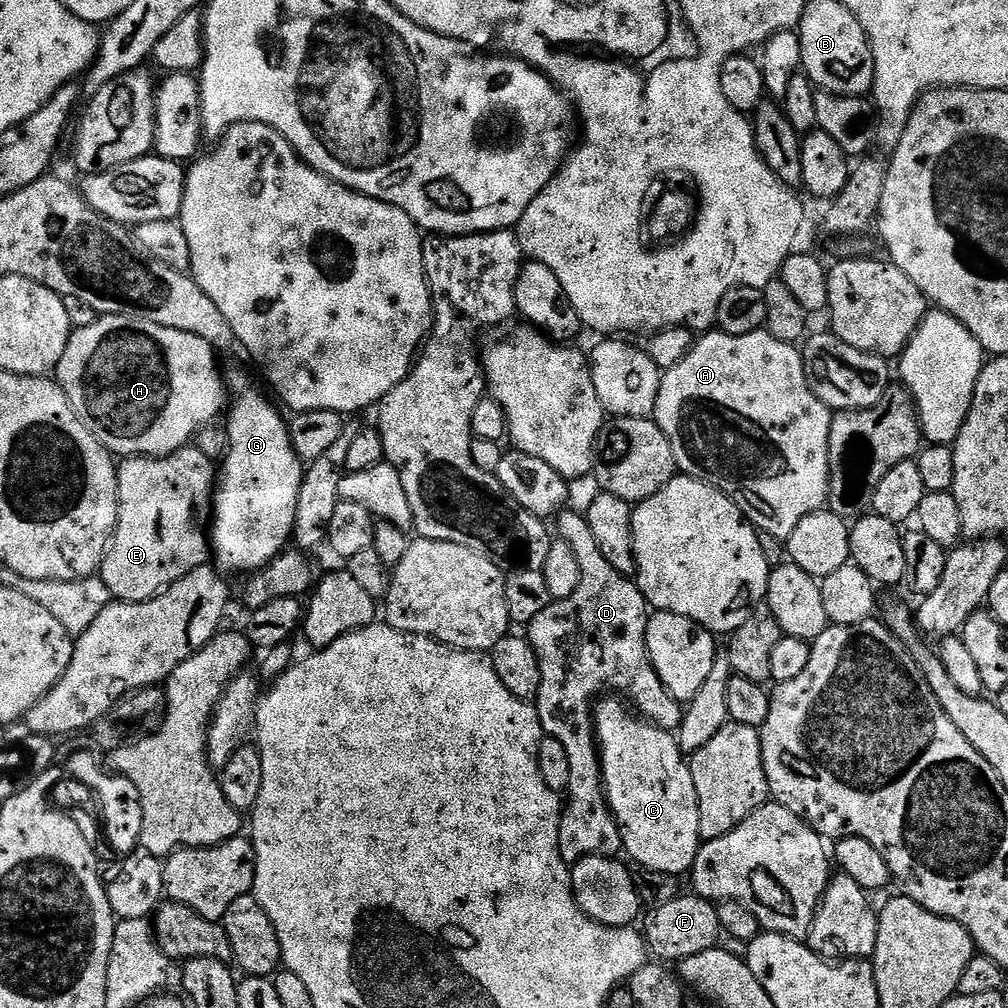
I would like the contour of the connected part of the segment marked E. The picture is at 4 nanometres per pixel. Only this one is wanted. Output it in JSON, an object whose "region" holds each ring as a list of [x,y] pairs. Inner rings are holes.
{"region":[[[185,446],[169,456],[125,459],[116,477],[120,517],[98,575],[113,598],[133,604],[154,598],[198,566],[209,563],[208,527],[218,468],[198,448]]]}

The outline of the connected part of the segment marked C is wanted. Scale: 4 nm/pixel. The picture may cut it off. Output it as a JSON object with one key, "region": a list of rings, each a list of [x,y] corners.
{"region":[[[604,698],[595,705],[594,727],[604,794],[608,797],[626,856],[628,852],[627,859],[671,876],[683,877],[691,873],[702,843],[698,830],[698,790],[694,790],[692,769],[685,753],[680,751],[675,735],[667,728],[645,722],[620,698]]]}

